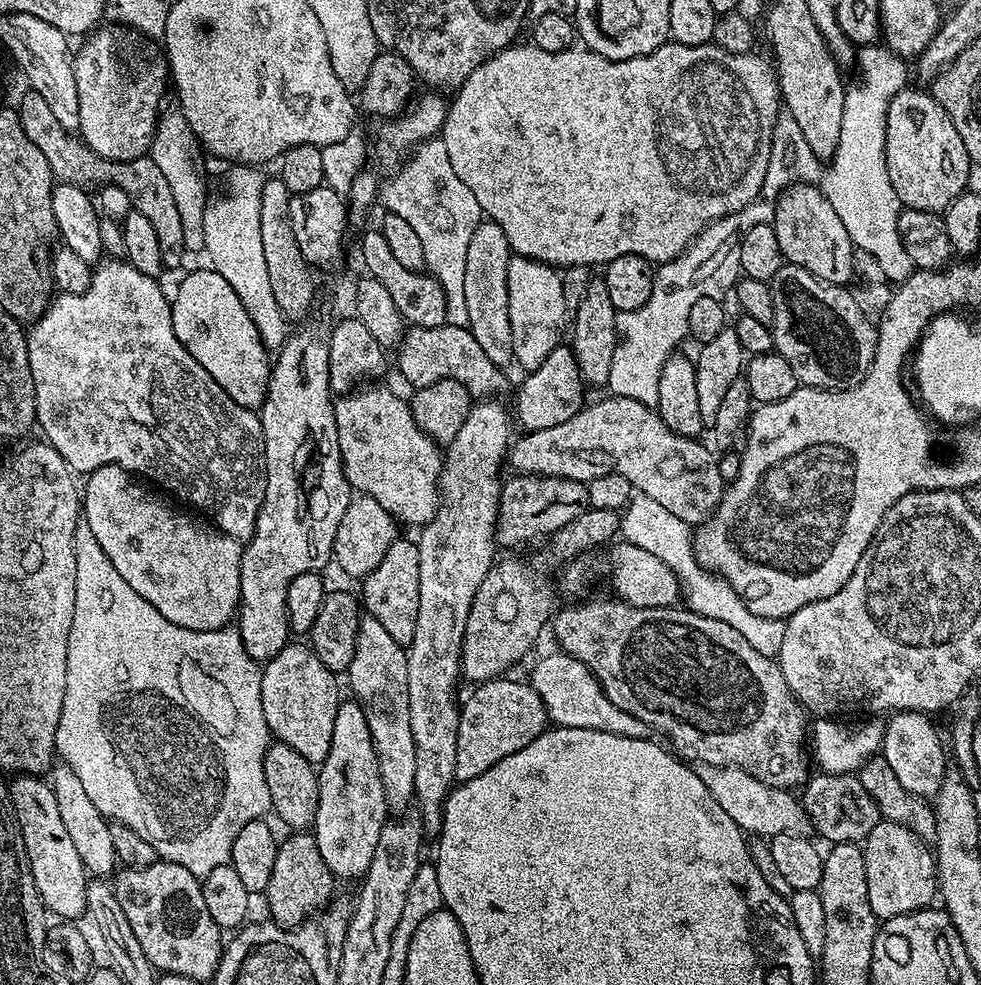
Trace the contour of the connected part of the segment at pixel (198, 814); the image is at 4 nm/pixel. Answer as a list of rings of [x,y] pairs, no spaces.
[[[83,518],[76,524],[74,534],[76,551],[76,597],[74,598],[74,622],[70,622],[70,642],[66,650],[66,698],[62,698],[62,718],[58,718],[56,731],[56,754],[63,763],[74,770],[82,782],[86,795],[98,806],[98,810],[109,821],[125,824],[134,834],[146,838],[154,846],[157,857],[178,866],[186,866],[190,874],[203,877],[210,870],[229,863],[232,858],[234,838],[242,826],[251,820],[269,815],[270,786],[266,786],[264,759],[270,743],[266,714],[262,714],[262,668],[257,660],[250,658],[242,646],[242,638],[235,627],[225,626],[218,630],[186,630],[158,614],[142,594],[130,590],[126,578],[114,570],[106,550],[98,546],[98,538],[90,531]]]

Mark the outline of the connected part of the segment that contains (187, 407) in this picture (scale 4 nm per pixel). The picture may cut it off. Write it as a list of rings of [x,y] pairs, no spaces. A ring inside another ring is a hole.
[[[104,258],[95,265],[90,286],[82,294],[60,292],[57,300],[55,297],[49,303],[48,309],[26,332],[30,354],[30,374],[34,374],[36,423],[39,431],[44,431],[43,439],[51,444],[54,450],[58,450],[58,454],[62,454],[65,462],[72,467],[73,473],[87,474],[98,470],[98,466],[117,464],[153,485],[161,484],[161,486],[156,486],[163,489],[165,493],[173,492],[174,495],[181,496],[185,500],[183,501],[185,505],[193,504],[193,506],[188,506],[207,517],[217,528],[230,534],[235,540],[246,542],[256,529],[266,490],[262,422],[253,409],[238,406],[234,398],[230,398],[230,394],[226,394],[226,390],[222,390],[222,386],[218,386],[218,382],[214,382],[214,378],[210,378],[206,370],[202,370],[202,366],[190,354],[190,350],[186,350],[186,346],[178,342],[178,334],[174,334],[172,325],[170,296],[169,293],[166,294],[160,289],[160,283],[157,277],[147,276],[134,270],[134,266],[130,266],[125,259]]]

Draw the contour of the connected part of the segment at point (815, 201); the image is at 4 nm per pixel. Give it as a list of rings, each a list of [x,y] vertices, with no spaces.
[[[797,182],[781,193],[775,205],[771,226],[778,234],[778,246],[782,246],[785,261],[810,270],[810,274],[831,284],[847,285],[854,276],[854,245],[850,234],[846,234],[846,226],[842,226],[842,218],[834,214],[834,206],[820,193],[819,187]]]

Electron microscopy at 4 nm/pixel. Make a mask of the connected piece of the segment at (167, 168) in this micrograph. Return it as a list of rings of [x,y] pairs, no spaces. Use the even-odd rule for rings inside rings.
[[[164,114],[159,117],[156,133],[152,139],[150,157],[162,170],[167,184],[170,185],[174,203],[182,220],[185,253],[188,254],[203,253],[206,238],[206,230],[202,230],[202,218],[206,214],[210,191],[208,192],[208,184],[200,173],[200,154],[202,155],[201,143],[197,140],[194,130],[190,128],[187,118],[181,114],[175,114],[175,116]]]

